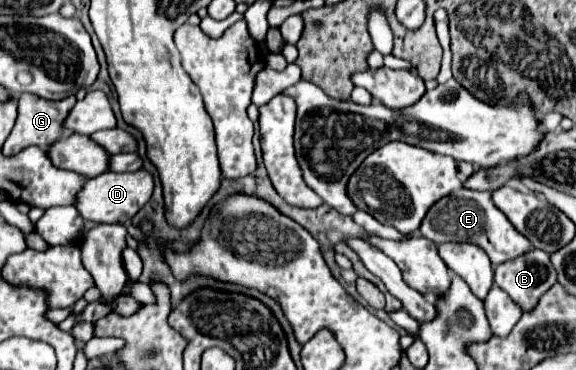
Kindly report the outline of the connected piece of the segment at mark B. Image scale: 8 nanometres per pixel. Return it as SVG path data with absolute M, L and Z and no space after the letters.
M534 249L518 259L506 261L494 271L496 285L506 291L522 313L532 311L536 301L556 283L556 271L548 253Z

